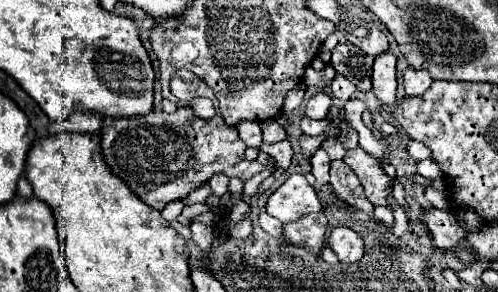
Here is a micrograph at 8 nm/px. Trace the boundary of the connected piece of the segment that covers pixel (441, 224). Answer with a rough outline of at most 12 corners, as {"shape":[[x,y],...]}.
{"shape":[[431,210],[421,222],[443,250],[457,246],[457,224],[449,210]]}

